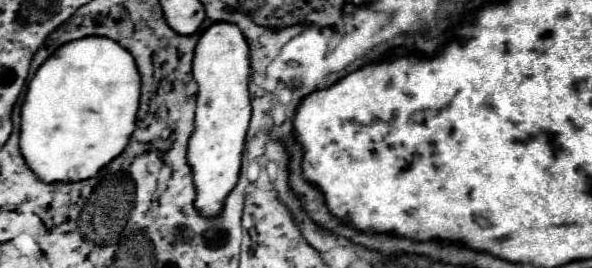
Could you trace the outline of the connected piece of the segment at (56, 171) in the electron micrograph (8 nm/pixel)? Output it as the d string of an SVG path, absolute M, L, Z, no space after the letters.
M83 37L61 45L31 79L21 105L19 149L39 181L85 181L111 163L129 143L139 109L139 71L127 49L107 37Z

